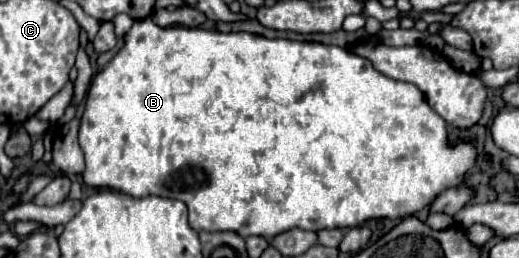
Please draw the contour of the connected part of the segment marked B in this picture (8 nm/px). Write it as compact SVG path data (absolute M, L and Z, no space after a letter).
M149 17L145 19L137 19L133 23L133 27L125 33L125 45L115 53L115 57L93 77L91 81L91 87L87 91L87 103L85 103L85 111L83 111L83 117L81 117L81 127L79 127L79 133L81 133L81 149L85 153L85 171L83 171L83 183L85 185L91 185L91 187L109 187L109 189L115 189L115 191L121 191L121 193L127 193L131 197L149 197L149 195L157 195L157 197L167 197L167 199L179 199L187 205L189 209L189 225L195 229L195 231L235 231L239 233L241 237L249 237L249 235L261 235L265 239L271 239L273 235L279 235L283 231L289 231L289 229L305 229L305 231L321 231L321 229L347 229L347 227L357 227L369 219L381 219L381 217L387 217L387 219L399 219L399 217L409 217L417 211L421 211L423 207L431 205L435 201L435 197L449 189L449 187L461 187L461 183L465 181L465 173L469 173L477 161L479 161L479 153L477 153L477 145L475 141L459 141L455 145L449 145L449 133L447 133L447 123L441 119L441 115L437 115L425 95L421 93L419 87L411 85L411 83L403 83L403 81L393 81L389 79L387 75L379 73L371 63L369 59L365 57L359 57L355 55L353 51L347 51L343 47L335 47L335 45L323 45L323 43L301 43L301 41L291 41L291 39L267 39L267 37L261 37L261 35L253 35L253 33L221 33L221 31L209 31L209 29L189 29L189 27L181 27L181 25L171 25L171 27L159 27L155 25Z

